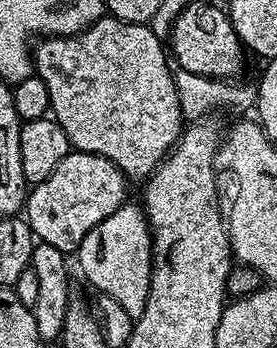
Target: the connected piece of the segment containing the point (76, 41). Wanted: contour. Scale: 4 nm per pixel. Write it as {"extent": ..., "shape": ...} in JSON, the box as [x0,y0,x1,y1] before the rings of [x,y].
{"extent":[32,17,183,181],"shape":[[[103,17],[76,37],[49,37],[42,43],[41,51],[32,52],[35,73],[51,93],[49,110],[63,133],[67,133],[70,148],[107,157],[130,180],[141,181],[152,175],[183,130],[179,97],[163,39],[149,25]]]}

